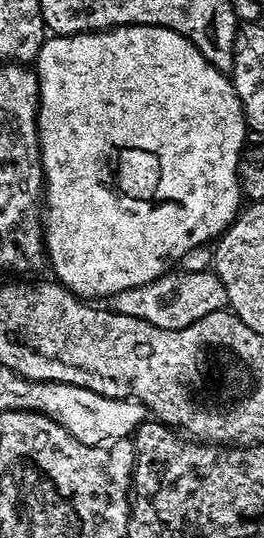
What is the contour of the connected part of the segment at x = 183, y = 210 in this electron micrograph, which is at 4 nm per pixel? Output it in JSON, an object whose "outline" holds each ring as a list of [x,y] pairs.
{"outline":[[[116,26],[108,30],[91,30],[88,34],[60,34],[47,37],[38,50],[36,59],[36,73],[38,76],[38,146],[42,149],[42,172],[44,175],[44,254],[48,259],[48,266],[54,269],[53,277],[65,286],[75,298],[79,300],[98,300],[94,298],[113,299],[114,295],[124,292],[128,288],[147,286],[167,273],[171,268],[177,267],[188,252],[197,246],[205,246],[221,238],[229,226],[234,223],[240,213],[244,202],[242,184],[240,181],[240,163],[247,145],[248,127],[246,116],[242,112],[242,102],[234,90],[234,83],[223,71],[215,68],[199,50],[193,46],[190,39],[180,36],[163,26]]]}

